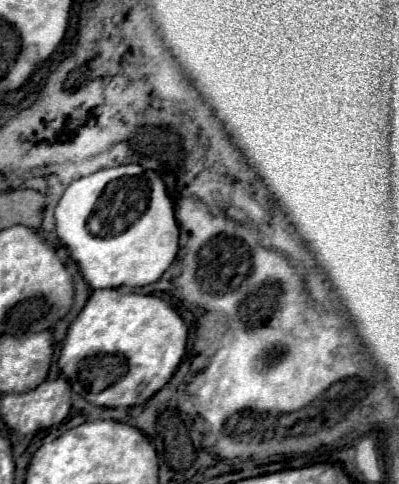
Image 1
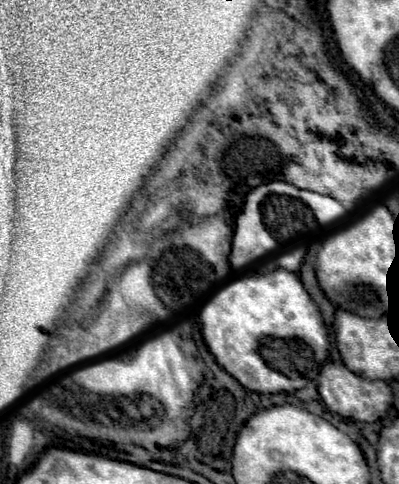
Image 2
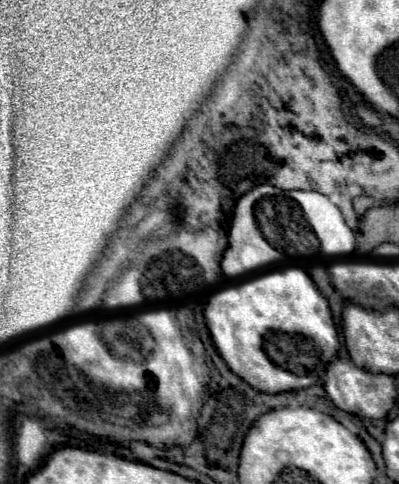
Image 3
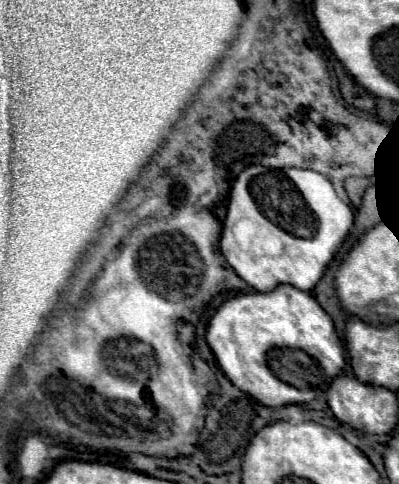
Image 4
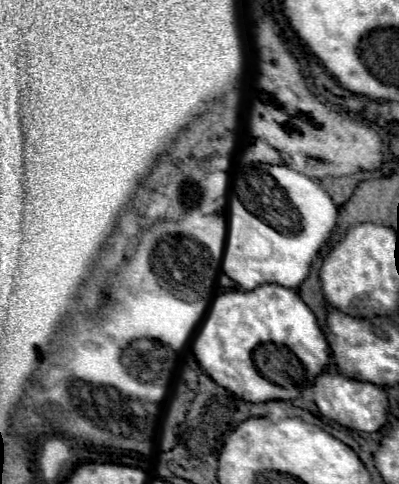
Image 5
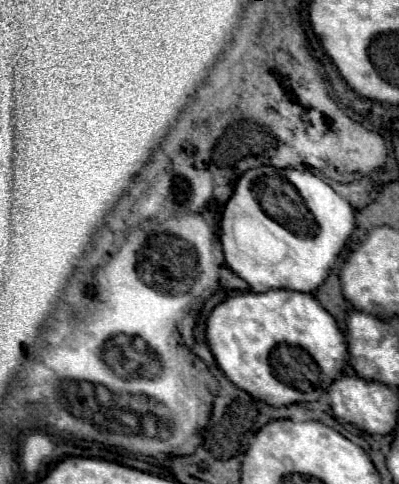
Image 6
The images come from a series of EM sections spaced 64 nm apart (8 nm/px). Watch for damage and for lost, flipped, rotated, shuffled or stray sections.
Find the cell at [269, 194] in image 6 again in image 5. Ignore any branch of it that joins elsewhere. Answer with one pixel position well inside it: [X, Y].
[292, 211]

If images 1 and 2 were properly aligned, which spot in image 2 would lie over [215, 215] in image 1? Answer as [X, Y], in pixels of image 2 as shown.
[191, 228]

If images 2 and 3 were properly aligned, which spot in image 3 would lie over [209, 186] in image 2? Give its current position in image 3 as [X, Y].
[205, 193]

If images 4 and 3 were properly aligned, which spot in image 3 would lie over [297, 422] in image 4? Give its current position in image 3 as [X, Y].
[295, 409]

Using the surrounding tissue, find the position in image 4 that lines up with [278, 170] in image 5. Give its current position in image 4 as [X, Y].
[298, 174]

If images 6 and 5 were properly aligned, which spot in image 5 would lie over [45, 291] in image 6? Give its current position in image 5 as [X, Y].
[59, 293]

